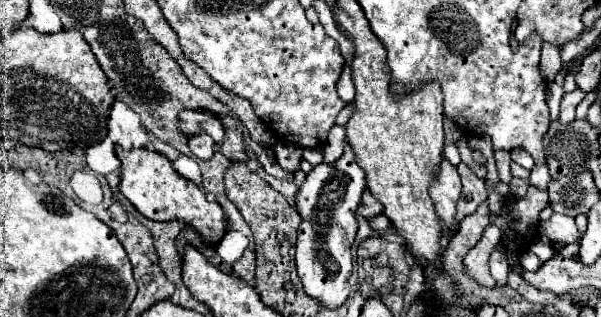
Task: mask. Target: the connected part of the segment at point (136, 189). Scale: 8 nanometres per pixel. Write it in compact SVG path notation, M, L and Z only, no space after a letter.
M116 146L116 156L122 162L122 176L120 176L120 192L136 206L140 214L144 214L150 220L166 222L166 220L184 220L190 226L194 226L204 238L220 242L226 226L224 226L224 212L216 202L206 200L206 194L200 186L196 186L192 180L180 176L172 162L148 148L132 148L124 150Z

